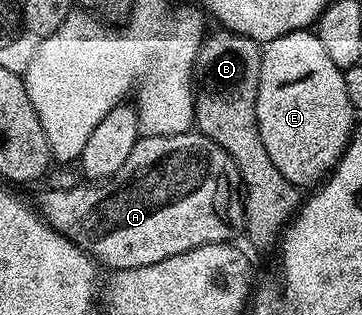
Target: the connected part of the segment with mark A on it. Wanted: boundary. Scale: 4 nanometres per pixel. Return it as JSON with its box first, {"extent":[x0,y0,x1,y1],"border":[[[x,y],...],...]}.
{"extent":[36,130,246,270],"border":[[[191,130],[172,134],[171,136],[148,136],[139,135],[136,146],[132,146],[132,154],[128,154],[124,166],[116,170],[114,176],[102,182],[81,182],[75,188],[58,188],[55,192],[46,192],[39,200],[36,200],[42,217],[49,222],[54,229],[64,238],[68,238],[76,246],[80,246],[82,252],[86,252],[94,257],[99,265],[107,264],[110,270],[119,268],[135,268],[136,266],[152,266],[152,262],[164,262],[164,258],[172,258],[176,254],[184,254],[201,244],[225,244],[233,241],[237,232],[241,233],[244,228],[246,218],[246,206],[243,193],[240,191],[240,181],[238,179],[238,167],[234,165],[234,159],[228,155],[216,142],[212,142],[203,132]]]}

